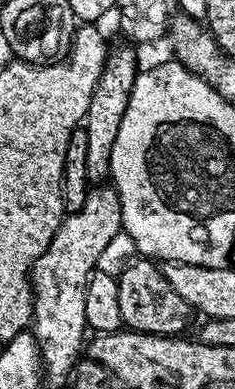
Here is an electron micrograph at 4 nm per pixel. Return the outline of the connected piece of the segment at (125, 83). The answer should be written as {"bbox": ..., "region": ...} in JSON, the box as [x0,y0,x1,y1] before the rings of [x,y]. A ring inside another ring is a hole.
{"bbox":[83,49,139,185],"region":[[[117,49],[114,53],[112,50],[106,56],[105,69],[99,75],[99,83],[91,95],[91,107],[83,122],[87,131],[87,177],[90,184],[101,185],[110,178],[111,147],[115,147],[115,135],[119,135],[119,123],[123,123],[138,72],[139,64],[131,50]]]}

